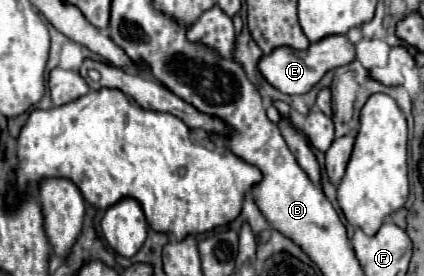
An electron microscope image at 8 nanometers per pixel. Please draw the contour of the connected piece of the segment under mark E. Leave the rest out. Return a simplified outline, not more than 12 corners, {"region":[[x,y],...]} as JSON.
{"region":[[344,34],[306,50],[262,56],[262,76],[284,94],[306,94],[356,58]]}

